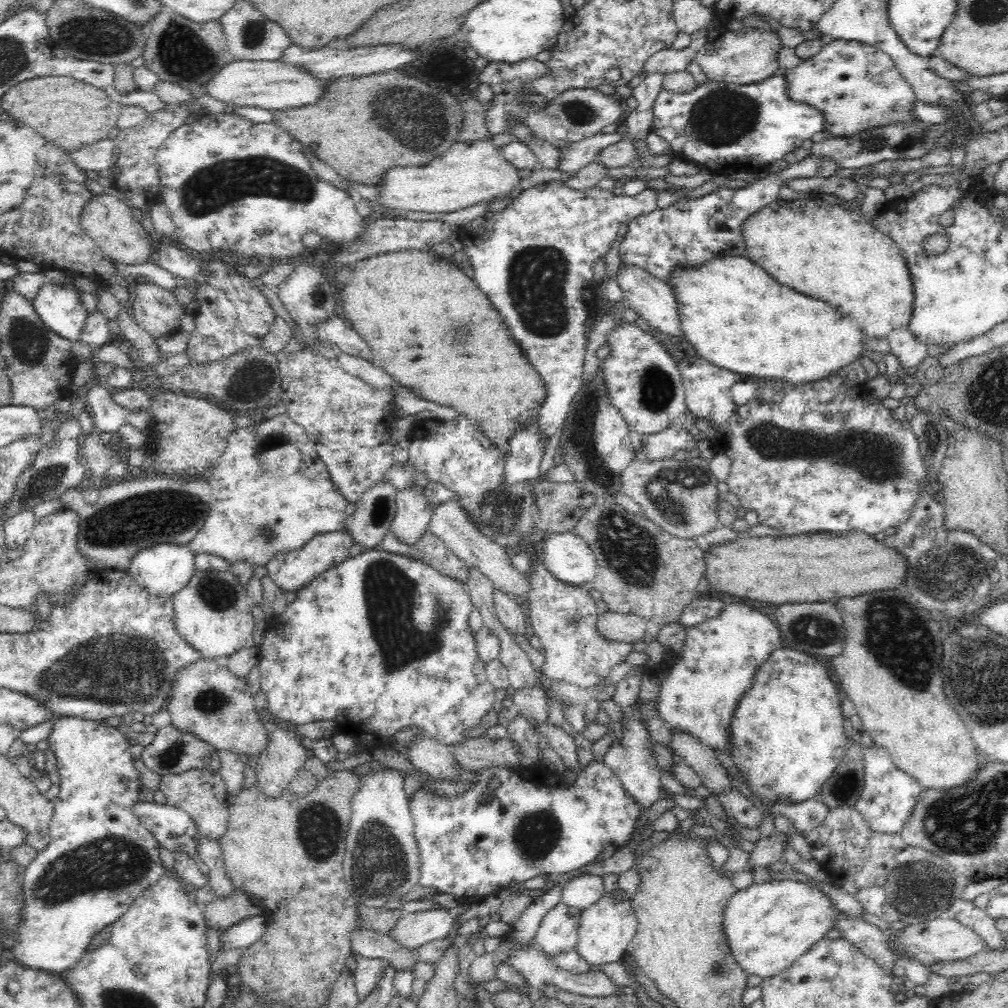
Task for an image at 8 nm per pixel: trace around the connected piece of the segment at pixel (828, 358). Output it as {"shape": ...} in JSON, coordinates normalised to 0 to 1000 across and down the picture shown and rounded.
{"shape":[[[730,254],[719,256],[708,256],[700,258],[700,261],[690,265],[671,266],[665,270],[665,274],[661,276],[661,281],[667,285],[669,293],[671,293],[671,303],[673,303],[673,312],[676,324],[676,332],[681,335],[681,339],[689,345],[691,352],[700,359],[707,361],[720,367],[726,367],[730,371],[739,372],[741,374],[754,374],[758,376],[766,375],[767,378],[780,378],[786,381],[808,379],[821,373],[823,369],[828,369],[831,365],[838,364],[840,361],[852,357],[858,352],[855,345],[856,330],[852,327],[852,323],[848,321],[844,315],[837,314],[833,310],[829,310],[825,304],[821,304],[815,298],[808,298],[802,294],[796,294],[794,290],[788,290],[776,282],[772,282],[768,276],[764,276],[762,271],[744,256]]]}

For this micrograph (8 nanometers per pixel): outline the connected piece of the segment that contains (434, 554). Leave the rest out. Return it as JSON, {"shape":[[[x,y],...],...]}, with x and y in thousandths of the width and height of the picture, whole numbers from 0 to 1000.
{"shape":[[[424,526],[412,541],[401,541],[395,537],[393,531],[385,529],[376,542],[380,547],[403,552],[417,557],[427,563],[436,570],[452,574],[461,580],[465,572],[465,563],[462,562],[431,529]]]}

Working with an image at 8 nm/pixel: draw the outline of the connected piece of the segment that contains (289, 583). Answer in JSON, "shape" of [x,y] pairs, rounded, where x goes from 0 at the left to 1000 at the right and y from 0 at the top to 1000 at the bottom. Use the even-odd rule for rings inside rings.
{"shape":[[[344,526],[335,528],[326,528],[320,531],[313,531],[310,536],[307,536],[299,545],[277,548],[272,551],[264,563],[266,571],[270,577],[282,587],[290,587],[301,584],[305,579],[308,579],[315,570],[323,567],[327,563],[337,560],[345,554],[345,546],[350,541],[348,532]]]}

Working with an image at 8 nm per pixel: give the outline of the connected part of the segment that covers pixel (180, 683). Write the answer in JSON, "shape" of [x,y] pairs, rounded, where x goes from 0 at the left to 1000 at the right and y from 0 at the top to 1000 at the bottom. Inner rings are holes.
{"shape":[[[200,654],[196,659],[181,663],[173,677],[171,692],[165,700],[170,708],[170,718],[217,745],[225,744],[236,750],[240,748],[256,754],[268,736],[268,720],[258,714],[252,692],[243,677],[242,673],[234,672],[212,655]]]}

